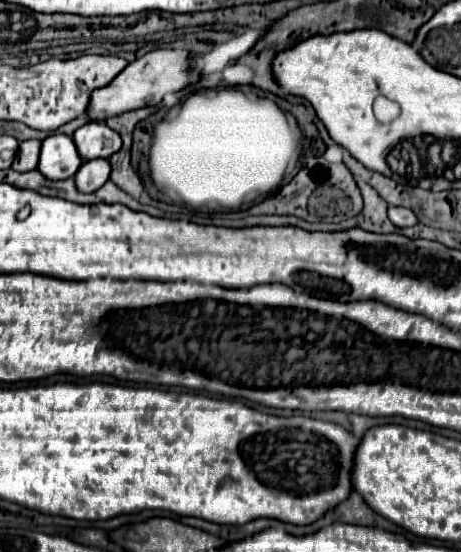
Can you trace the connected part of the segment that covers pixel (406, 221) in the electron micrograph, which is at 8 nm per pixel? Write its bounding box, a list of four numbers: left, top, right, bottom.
[389,207,417,227]

